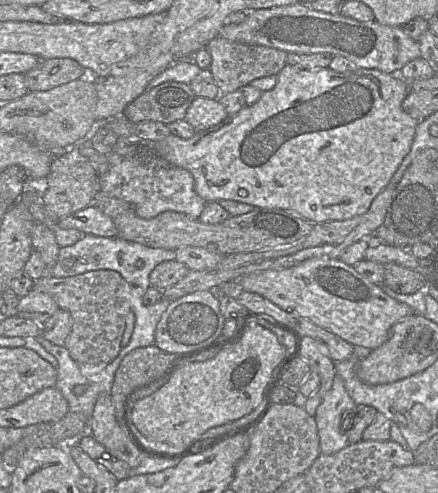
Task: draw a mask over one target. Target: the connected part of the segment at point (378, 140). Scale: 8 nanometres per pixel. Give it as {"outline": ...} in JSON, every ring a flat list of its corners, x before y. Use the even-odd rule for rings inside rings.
{"outline":[[286,64,277,74,275,87,267,92,262,92,254,104,240,110,233,116,229,116,224,122,213,128,197,131,190,139,182,139,170,134,159,141,145,142,145,144,140,145,141,152,144,153,142,155,156,155,173,166,189,171,195,180,194,189,196,193,207,203,234,200,257,208,292,210,316,224,334,220,348,220,368,211,374,198,389,184,411,149,419,121,402,109,402,102,408,93,408,81,399,75,387,74,378,69,356,69,339,73,330,68,305,70]]}

